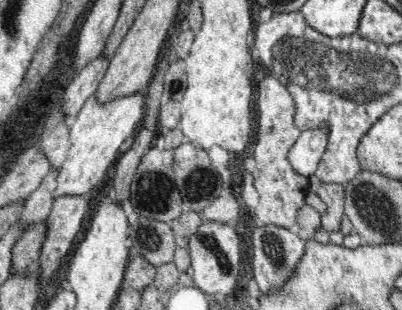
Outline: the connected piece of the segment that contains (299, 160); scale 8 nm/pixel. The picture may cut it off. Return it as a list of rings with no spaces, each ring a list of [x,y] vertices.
[[[327,128],[305,130],[301,132],[288,153],[293,169],[300,173],[303,179],[307,179],[309,185],[316,184],[315,171],[317,171],[317,165],[319,165],[323,153],[325,153],[327,143],[329,143]]]

